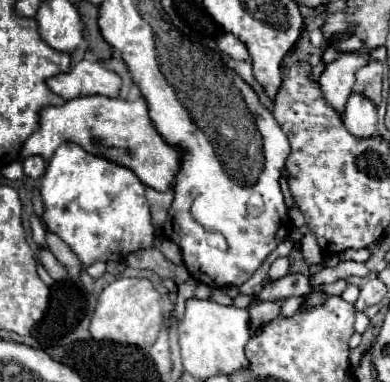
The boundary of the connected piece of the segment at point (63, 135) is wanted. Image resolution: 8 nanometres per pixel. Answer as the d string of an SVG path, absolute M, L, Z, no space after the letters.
M81 96L67 100L63 106L47 106L41 110L39 128L25 140L21 156L29 158L37 154L49 160L63 142L75 142L89 154L129 168L145 186L159 192L171 188L181 168L181 148L167 144L155 130L145 98L129 102L107 96Z

